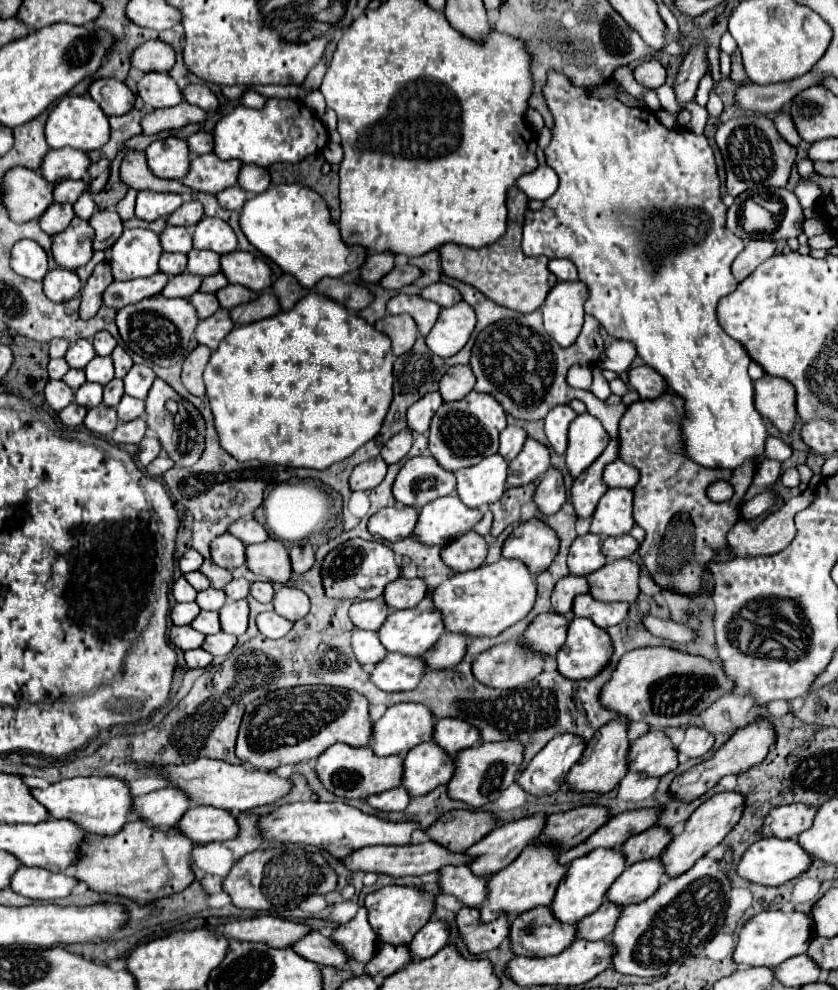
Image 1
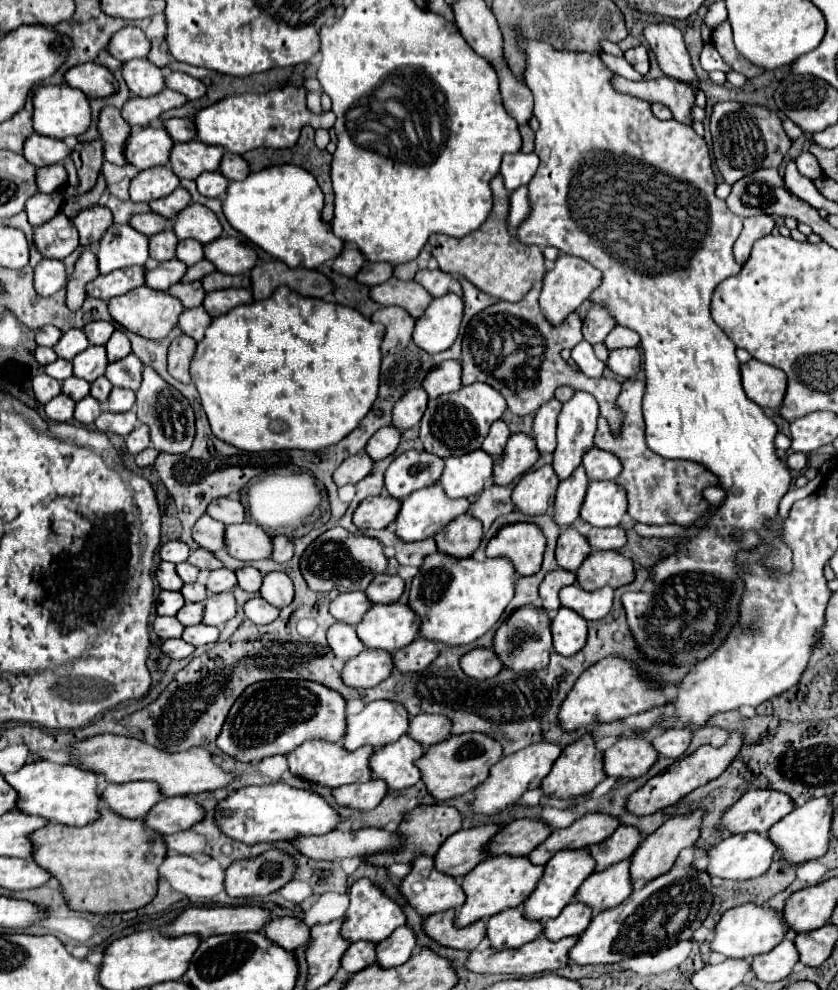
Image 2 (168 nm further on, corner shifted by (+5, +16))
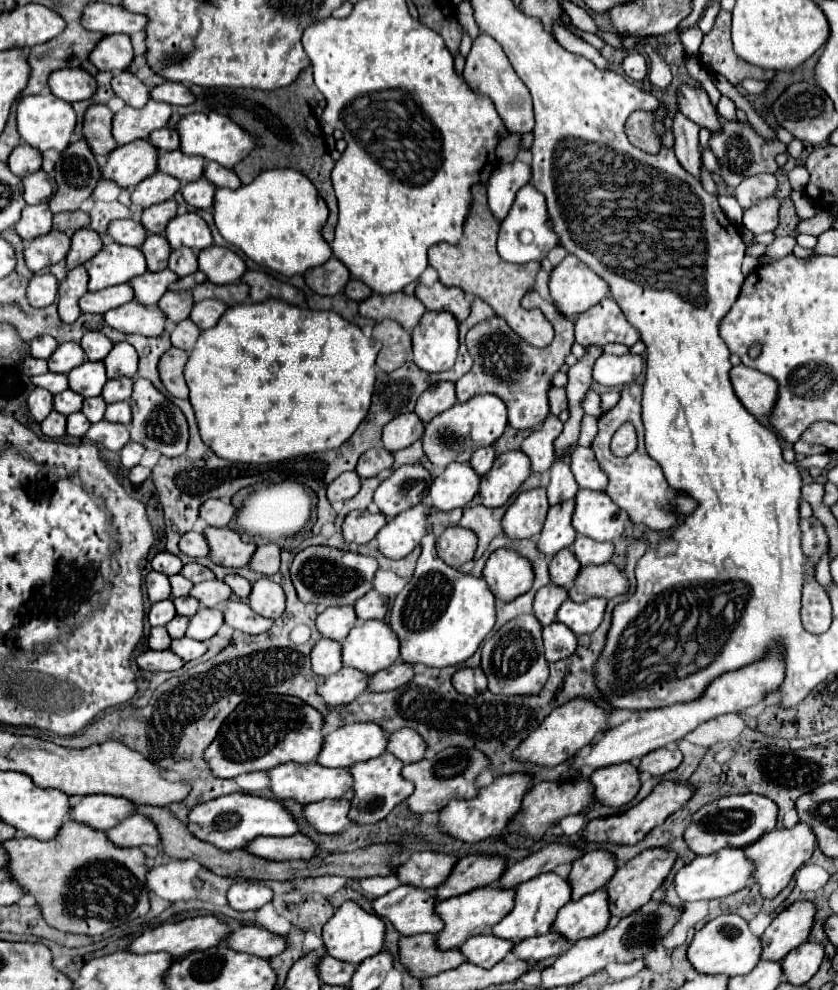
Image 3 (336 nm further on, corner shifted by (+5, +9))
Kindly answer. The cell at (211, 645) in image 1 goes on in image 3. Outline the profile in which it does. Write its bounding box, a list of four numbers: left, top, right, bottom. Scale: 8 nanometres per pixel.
[169,637,207,661]

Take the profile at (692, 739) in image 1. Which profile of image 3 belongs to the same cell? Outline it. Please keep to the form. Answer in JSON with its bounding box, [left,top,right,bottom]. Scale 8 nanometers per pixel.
[637,747,683,777]

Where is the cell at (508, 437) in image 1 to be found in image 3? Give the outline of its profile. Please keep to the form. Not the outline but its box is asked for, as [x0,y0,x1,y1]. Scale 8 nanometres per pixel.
[469,447,495,477]

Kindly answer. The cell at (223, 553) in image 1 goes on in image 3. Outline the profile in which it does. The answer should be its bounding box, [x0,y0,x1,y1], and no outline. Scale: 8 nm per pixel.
[179,531,209,559]

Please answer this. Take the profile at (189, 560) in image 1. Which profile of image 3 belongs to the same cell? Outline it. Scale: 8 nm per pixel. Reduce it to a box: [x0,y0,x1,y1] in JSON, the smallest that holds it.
[153,551,183,575]

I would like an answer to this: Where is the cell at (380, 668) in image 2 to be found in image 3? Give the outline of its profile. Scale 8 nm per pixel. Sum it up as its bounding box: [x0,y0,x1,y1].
[317,667,369,705]

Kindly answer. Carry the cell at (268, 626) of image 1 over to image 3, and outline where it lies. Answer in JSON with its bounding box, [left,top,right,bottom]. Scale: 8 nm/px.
[223,601,273,635]

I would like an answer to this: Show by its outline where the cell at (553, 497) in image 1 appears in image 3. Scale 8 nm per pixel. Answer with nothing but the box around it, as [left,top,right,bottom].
[501,487,549,539]

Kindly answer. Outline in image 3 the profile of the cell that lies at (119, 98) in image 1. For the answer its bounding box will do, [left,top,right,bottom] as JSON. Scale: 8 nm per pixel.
[47,67,95,103]

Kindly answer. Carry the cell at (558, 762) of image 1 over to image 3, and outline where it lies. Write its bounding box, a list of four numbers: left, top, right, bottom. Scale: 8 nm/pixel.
[439,773,531,843]

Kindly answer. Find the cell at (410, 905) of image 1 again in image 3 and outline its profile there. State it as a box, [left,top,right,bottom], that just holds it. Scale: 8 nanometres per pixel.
[321,901,385,965]

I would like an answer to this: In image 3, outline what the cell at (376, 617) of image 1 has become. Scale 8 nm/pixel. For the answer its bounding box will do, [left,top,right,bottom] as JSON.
[315,607,357,641]

